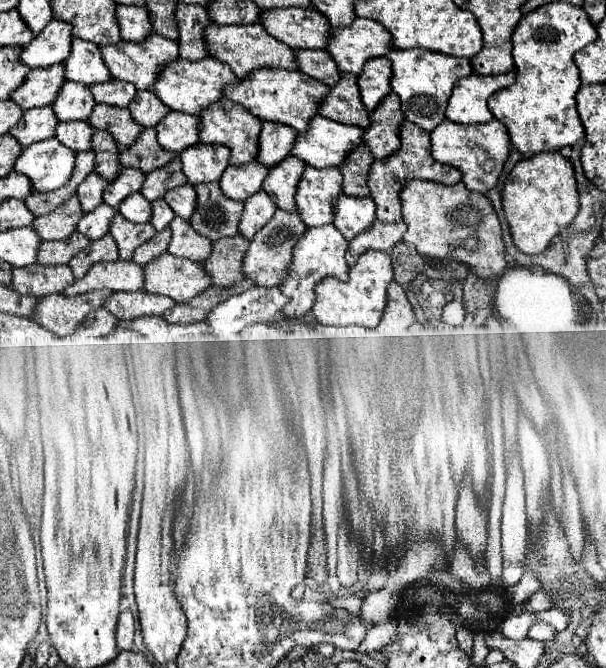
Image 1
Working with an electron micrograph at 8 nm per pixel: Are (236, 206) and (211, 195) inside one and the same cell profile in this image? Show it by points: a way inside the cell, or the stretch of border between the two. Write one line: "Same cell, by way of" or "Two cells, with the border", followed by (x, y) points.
Same cell, by way of (223, 204)

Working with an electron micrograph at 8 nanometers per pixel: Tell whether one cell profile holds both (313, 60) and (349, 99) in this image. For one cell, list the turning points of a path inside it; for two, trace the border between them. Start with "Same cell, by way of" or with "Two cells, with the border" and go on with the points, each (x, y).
Two cells, with the border (329, 86), (335, 85), (335, 83), (339, 80), (339, 77), (342, 75), (342, 72)

